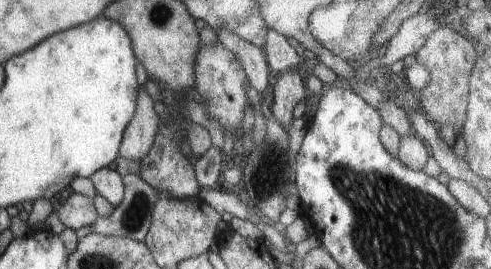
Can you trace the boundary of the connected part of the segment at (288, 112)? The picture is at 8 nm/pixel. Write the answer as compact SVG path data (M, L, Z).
M293 69L278 77L278 81L269 89L272 94L269 106L272 117L280 125L288 125L293 121L292 110L294 106L309 94L300 75Z

